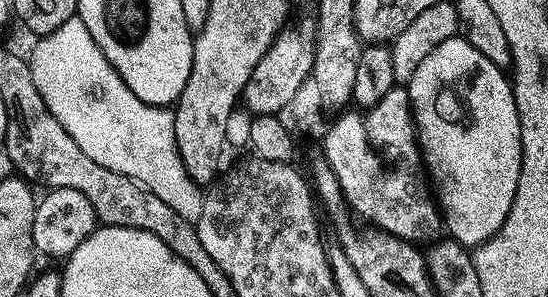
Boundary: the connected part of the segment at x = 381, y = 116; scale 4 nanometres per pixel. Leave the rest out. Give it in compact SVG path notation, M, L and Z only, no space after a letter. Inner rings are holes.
M396 87L383 97L382 101L373 109L373 138L377 147L383 147L389 155L391 161L387 161L387 171L379 173L379 193L375 197L381 197L385 201L385 207L379 211L379 222L383 223L383 230L386 233L393 234L403 241L419 243L419 240L428 240L431 225L435 225L442 214L438 209L434 199L428 176L415 177L417 173L417 159L422 155L422 149L419 148L418 130L415 128L414 113L411 109L411 93L408 88Z

